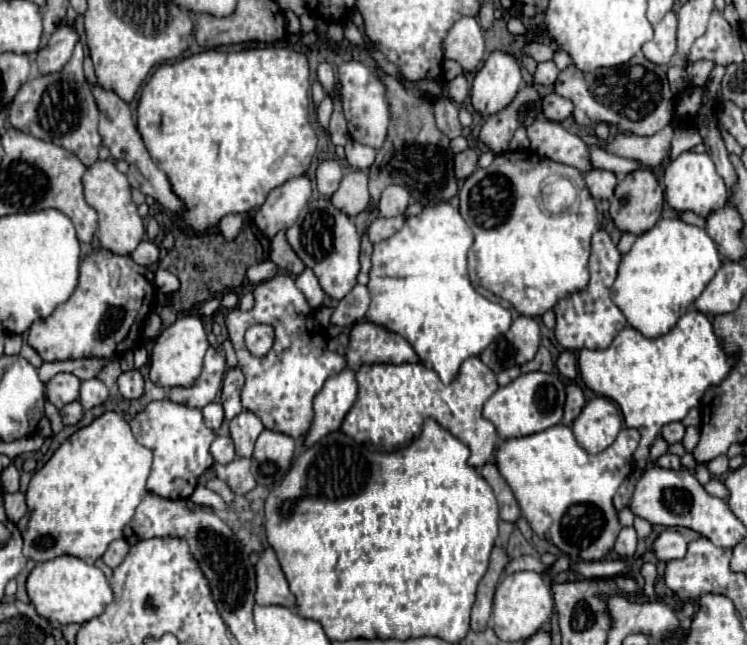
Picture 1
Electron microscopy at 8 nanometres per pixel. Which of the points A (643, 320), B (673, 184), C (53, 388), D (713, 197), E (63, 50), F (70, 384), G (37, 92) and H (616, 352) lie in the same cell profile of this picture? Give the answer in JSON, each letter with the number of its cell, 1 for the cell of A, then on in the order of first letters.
{"A":1,"B":2,"C":3,"D":2,"E":4,"F":3,"G":5,"H":6}

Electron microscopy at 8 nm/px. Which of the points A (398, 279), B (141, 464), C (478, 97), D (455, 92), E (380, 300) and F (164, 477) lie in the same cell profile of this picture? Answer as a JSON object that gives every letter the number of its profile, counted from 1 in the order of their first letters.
{"A":1,"B":2,"C":3,"D":4,"E":1,"F":5}

